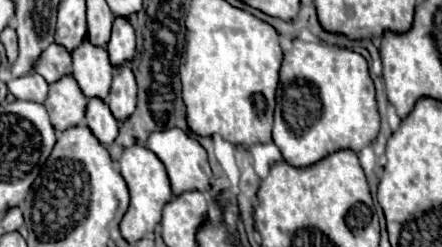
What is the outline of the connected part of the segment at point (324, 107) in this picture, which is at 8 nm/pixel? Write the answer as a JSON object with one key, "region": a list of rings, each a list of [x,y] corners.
{"region":[[[295,39],[291,51],[283,57],[279,75],[273,141],[291,167],[313,167],[337,151],[353,151],[359,155],[365,147],[375,143],[381,119],[375,103],[375,87],[367,71],[367,61],[359,53],[331,47],[327,43],[305,43]]]}

